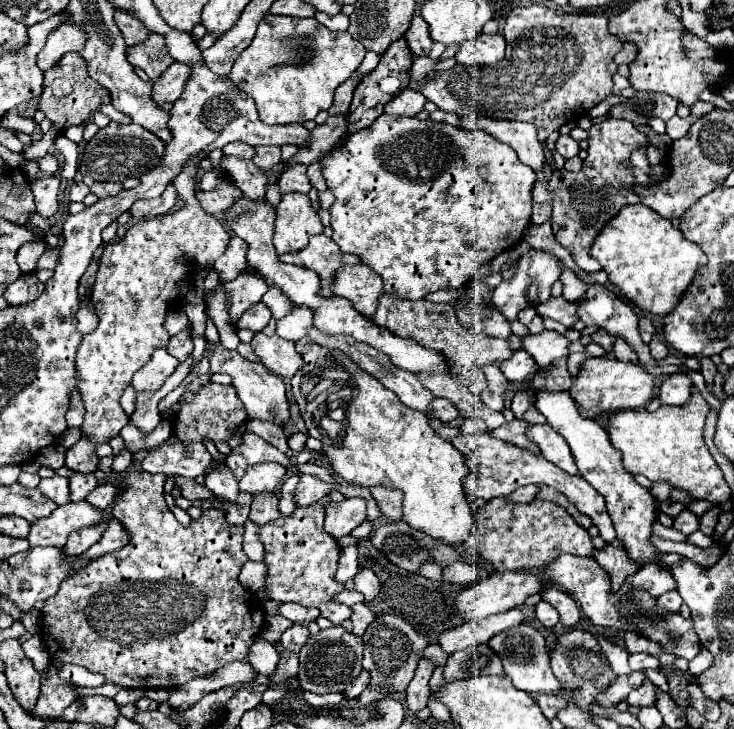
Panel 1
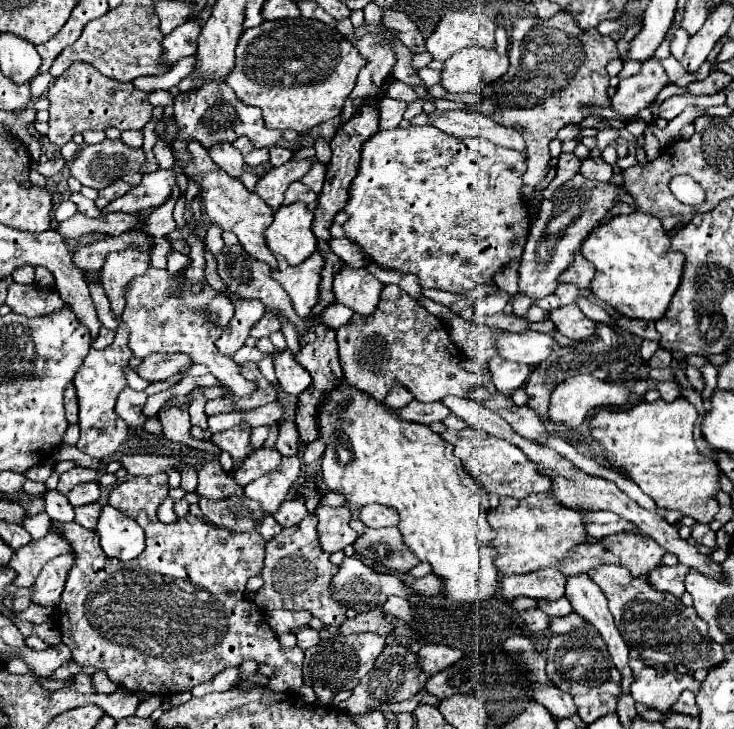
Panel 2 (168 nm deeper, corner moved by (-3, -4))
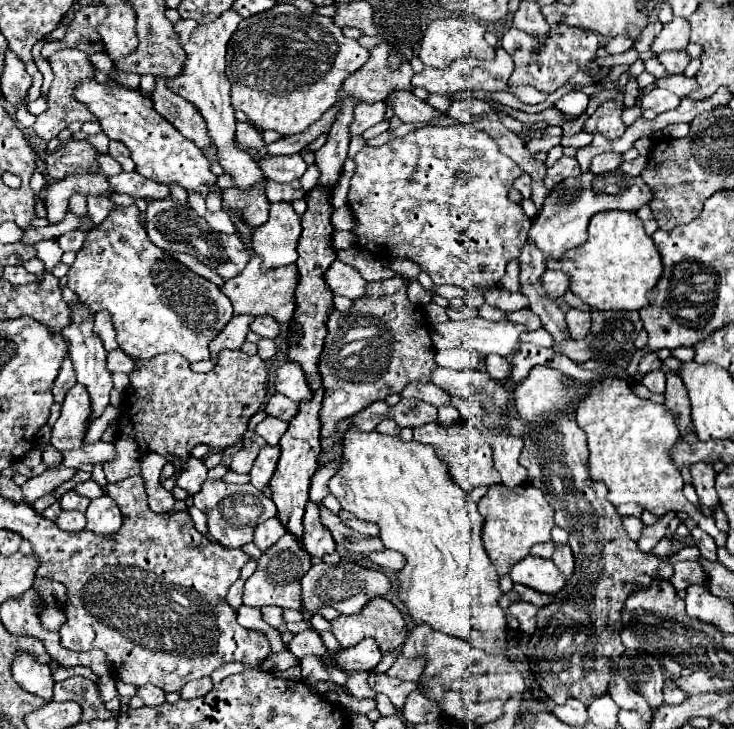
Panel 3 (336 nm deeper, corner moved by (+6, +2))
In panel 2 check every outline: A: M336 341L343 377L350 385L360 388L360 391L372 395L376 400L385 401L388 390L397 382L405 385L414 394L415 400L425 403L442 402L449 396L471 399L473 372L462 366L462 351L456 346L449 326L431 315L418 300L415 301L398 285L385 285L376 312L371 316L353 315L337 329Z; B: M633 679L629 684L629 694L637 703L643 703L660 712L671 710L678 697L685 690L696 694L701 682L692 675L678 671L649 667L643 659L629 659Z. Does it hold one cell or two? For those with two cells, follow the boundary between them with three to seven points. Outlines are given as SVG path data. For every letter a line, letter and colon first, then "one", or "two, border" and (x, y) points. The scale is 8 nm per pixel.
A: one
B: one

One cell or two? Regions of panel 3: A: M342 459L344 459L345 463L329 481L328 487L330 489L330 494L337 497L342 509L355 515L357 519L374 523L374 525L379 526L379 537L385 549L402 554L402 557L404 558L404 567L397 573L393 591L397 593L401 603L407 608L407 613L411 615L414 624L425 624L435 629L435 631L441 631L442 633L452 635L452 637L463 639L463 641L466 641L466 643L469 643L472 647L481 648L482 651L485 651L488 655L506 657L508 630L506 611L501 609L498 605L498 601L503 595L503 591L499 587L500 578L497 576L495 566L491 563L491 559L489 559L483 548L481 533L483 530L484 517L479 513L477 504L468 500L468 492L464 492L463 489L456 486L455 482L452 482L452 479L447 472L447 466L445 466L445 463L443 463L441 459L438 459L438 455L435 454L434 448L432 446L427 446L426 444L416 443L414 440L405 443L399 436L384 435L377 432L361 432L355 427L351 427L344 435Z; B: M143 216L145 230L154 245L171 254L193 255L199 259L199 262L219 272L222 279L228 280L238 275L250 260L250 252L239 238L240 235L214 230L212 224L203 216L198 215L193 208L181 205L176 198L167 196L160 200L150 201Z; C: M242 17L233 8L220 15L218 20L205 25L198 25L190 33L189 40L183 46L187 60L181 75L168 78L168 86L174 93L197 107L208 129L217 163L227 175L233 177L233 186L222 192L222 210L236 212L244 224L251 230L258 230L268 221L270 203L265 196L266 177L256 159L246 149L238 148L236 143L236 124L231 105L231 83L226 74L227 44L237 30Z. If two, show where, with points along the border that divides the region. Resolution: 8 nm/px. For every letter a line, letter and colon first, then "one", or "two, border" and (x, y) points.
A: one
B: one
C: two, border (263, 183), (261, 182), (252, 189), (246, 190), (241, 190), (235, 186), (232, 187)

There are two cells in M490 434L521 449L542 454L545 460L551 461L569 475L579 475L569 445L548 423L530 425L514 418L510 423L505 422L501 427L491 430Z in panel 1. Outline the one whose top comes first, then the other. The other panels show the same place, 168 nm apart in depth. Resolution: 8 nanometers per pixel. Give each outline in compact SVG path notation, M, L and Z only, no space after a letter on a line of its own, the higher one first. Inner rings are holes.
M514 418L510 423L505 422L501 427L491 430L490 434L492 437L508 441L509 444L516 445L516 447L540 454L539 446L535 445L535 443L529 439L528 434L525 433L529 425L530 423L526 421Z
M548 423L531 424L525 433L535 445L539 446L540 454L545 457L545 460L551 461L569 475L579 475L579 468L573 459L569 445L566 445L565 439L550 428Z

